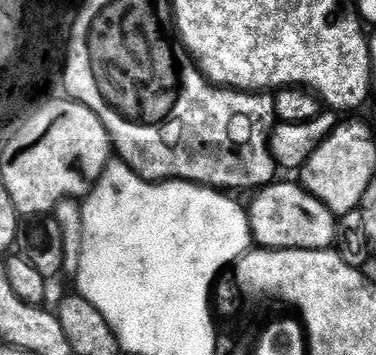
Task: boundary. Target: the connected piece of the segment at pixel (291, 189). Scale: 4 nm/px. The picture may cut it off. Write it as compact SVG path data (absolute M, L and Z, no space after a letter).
M273 182L266 188L261 188L255 193L252 200L252 208L247 209L248 221L252 224L253 241L261 248L273 248L274 250L322 250L332 248L336 243L336 230L338 217L314 194L310 194L299 183L280 184Z

